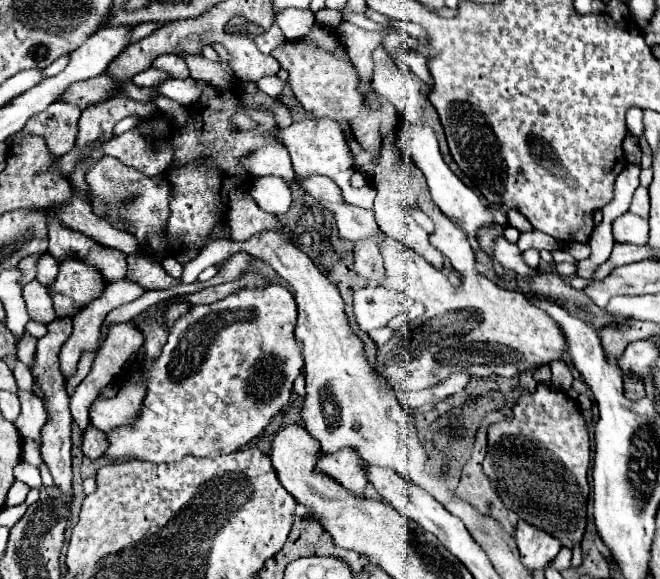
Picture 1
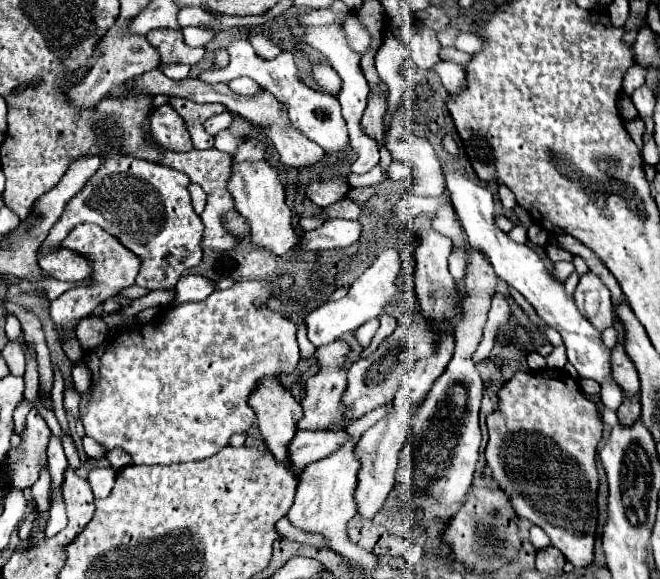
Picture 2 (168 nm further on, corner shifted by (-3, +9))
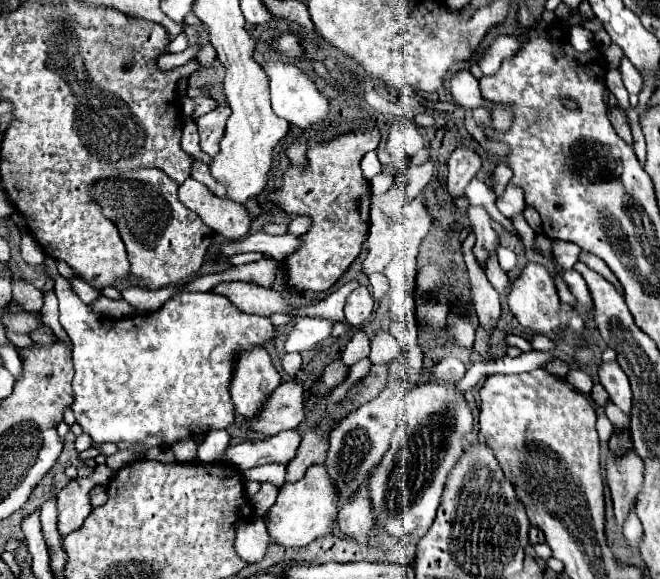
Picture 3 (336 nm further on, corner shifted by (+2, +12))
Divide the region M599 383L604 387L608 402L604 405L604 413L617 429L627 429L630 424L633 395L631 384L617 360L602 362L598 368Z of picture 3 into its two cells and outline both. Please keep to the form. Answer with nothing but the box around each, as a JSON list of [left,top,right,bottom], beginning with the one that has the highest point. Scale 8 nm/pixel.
[[597,360,633,414],[604,399,630,429]]

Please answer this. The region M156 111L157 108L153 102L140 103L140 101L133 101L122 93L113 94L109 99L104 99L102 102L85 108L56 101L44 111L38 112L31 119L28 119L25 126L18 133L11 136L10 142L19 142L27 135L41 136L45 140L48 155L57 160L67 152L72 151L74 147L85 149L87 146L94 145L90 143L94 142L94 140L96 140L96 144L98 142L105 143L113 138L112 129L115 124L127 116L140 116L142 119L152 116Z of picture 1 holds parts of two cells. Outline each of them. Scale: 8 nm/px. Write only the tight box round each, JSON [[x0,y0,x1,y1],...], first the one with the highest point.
[[76,94,157,148],[10,101,84,160]]

